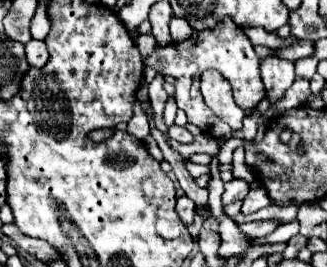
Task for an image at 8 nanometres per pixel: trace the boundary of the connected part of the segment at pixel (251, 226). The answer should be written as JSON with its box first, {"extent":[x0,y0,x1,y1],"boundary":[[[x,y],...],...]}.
{"extent":[239,221,279,237],"boundary":[[[253,221],[253,223],[245,223],[239,225],[241,231],[245,231],[251,237],[267,237],[269,233],[273,233],[279,227],[279,221]]]}

